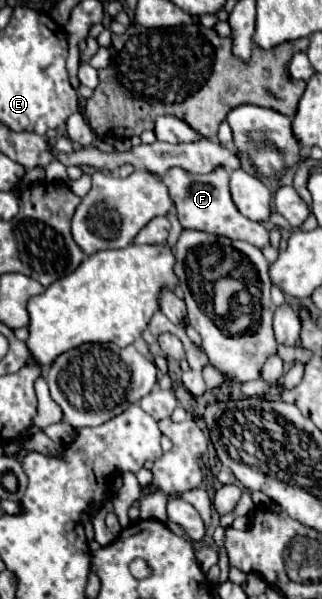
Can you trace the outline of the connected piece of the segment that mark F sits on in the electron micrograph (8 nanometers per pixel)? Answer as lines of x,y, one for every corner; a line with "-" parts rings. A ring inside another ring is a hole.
216,166
208,174
192,174
184,168
170,168
162,176
162,182
168,188
168,194
176,206
178,220
184,230
202,230
202,232
224,236
230,240
244,240
258,248
266,246
268,230
264,228
264,224
252,222
238,212
238,208
234,206
234,202
230,198
228,178
230,178
230,170
226,166

